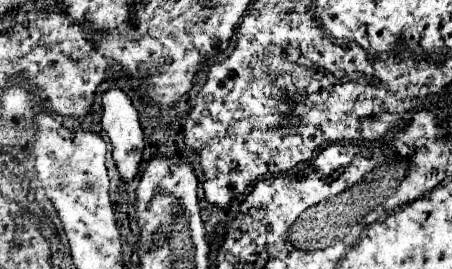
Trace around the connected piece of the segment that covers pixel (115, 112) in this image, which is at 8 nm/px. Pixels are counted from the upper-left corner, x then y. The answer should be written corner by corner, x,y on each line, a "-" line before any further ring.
118,86
108,88
102,94
102,128
106,130
106,134
110,136
110,142
114,146
112,156
114,156
114,162
118,166
120,176
126,178
126,180
132,180
136,176
138,166
140,166
140,160
142,160
144,134
142,134
142,128
140,128
138,110
134,108
130,96
124,90
120,90

